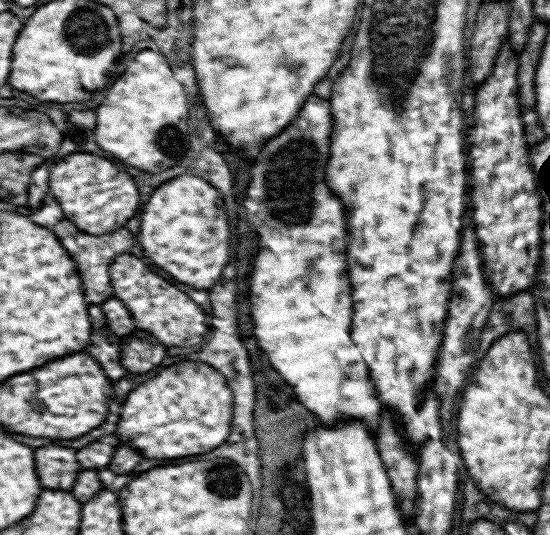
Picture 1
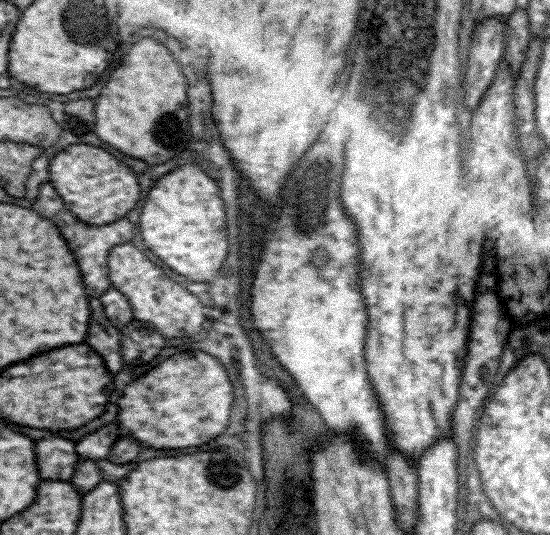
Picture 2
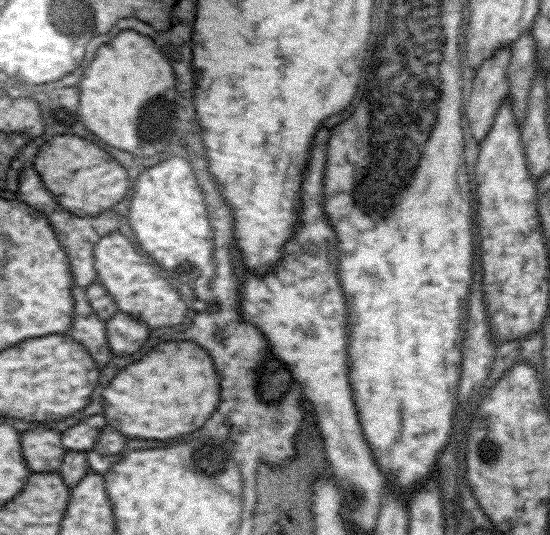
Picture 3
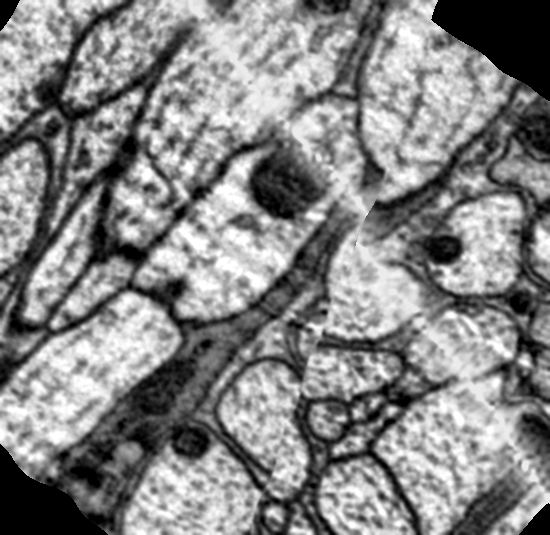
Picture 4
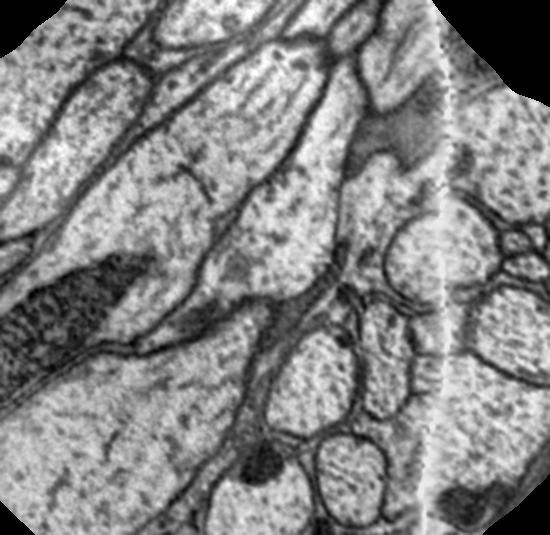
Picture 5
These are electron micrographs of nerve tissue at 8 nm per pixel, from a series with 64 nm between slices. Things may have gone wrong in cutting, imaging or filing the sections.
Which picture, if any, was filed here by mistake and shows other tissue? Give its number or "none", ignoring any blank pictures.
none

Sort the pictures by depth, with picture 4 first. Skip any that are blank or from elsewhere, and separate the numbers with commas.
4, 1, 2, 5, 3

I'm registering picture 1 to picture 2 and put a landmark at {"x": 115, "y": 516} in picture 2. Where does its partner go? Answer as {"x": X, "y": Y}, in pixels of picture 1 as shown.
{"x": 114, "y": 523}

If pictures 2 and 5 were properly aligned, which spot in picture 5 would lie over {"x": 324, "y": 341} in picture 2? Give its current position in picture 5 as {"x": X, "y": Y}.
{"x": 294, "y": 202}

